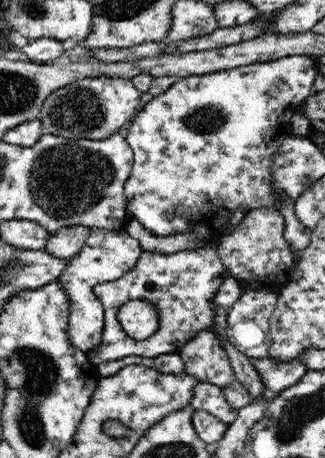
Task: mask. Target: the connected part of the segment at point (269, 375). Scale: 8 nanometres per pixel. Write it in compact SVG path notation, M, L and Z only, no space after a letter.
M268 356L265 358L250 358L249 363L255 367L257 373L267 390L272 395L287 390L290 386L297 384L303 375L308 371L307 365L300 360L291 360L287 362L275 362Z

